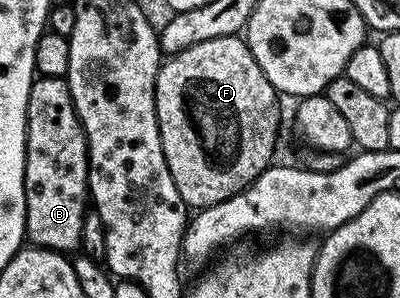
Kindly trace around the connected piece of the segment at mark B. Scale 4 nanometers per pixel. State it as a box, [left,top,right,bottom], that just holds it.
[25,76,90,254]

